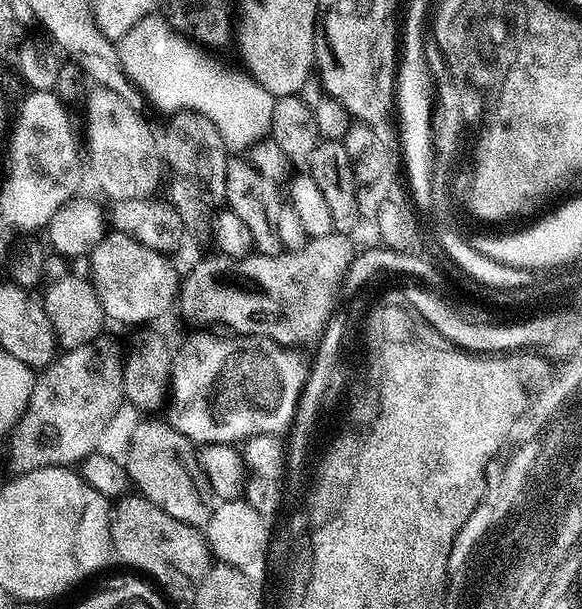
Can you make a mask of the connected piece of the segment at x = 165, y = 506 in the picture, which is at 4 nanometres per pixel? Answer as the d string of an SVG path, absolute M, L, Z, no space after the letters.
M144 418L133 428L128 452L124 455L126 473L135 489L166 514L203 529L213 512L214 495L200 470L196 446L167 421L154 419L158 418Z

